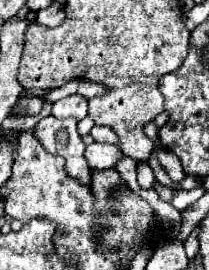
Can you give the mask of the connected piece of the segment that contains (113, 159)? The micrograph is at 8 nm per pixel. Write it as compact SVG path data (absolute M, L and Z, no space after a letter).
M92 143L86 145L84 157L92 169L112 169L124 155L116 145L104 145L104 143Z

